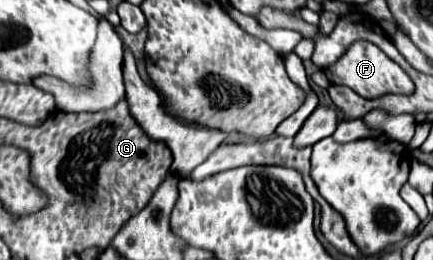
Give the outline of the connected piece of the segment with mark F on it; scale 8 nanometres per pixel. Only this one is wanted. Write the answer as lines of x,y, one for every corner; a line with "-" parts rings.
366,40
354,42
346,50
346,54
336,64
328,66
324,72
332,84
350,86
354,92
358,92
364,98
378,98
386,92
396,92
396,94
412,94
414,92
412,78
394,60
390,60
378,46
374,46

